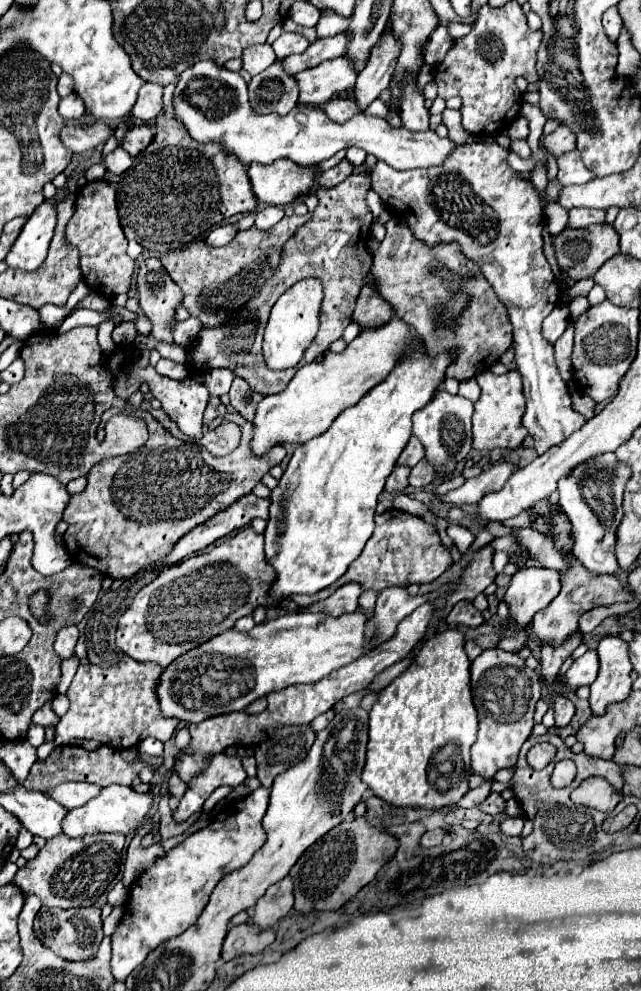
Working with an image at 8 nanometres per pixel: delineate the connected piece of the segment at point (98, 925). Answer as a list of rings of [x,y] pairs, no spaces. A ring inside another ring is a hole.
[[[42,907],[40,913],[36,915],[34,929],[38,939],[50,947],[56,955],[70,959],[70,961],[80,961],[88,959],[96,953],[96,947],[100,945],[102,935],[102,917],[100,917],[100,907],[78,907],[78,909],[50,909]]]

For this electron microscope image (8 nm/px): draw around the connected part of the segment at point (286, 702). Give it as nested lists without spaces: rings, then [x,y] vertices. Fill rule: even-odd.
[[[424,603],[420,605],[412,615],[408,615],[404,621],[400,621],[400,627],[396,631],[396,635],[388,641],[382,643],[380,647],[372,649],[368,655],[332,671],[328,677],[316,681],[316,683],[308,683],[308,685],[292,685],[288,689],[276,691],[268,695],[268,709],[250,717],[250,713],[240,711],[240,713],[228,713],[228,715],[218,715],[212,719],[206,719],[204,723],[198,725],[188,725],[188,731],[192,735],[192,755],[184,755],[178,763],[178,773],[180,777],[188,783],[196,773],[200,773],[200,769],[206,765],[206,757],[224,751],[226,747],[232,745],[258,745],[262,741],[262,737],[272,735],[272,731],[276,727],[286,727],[286,725],[306,725],[310,723],[314,717],[326,713],[328,709],[332,709],[340,699],[344,699],[350,693],[362,691],[368,687],[368,683],[386,667],[402,661],[416,645],[418,641],[422,641],[424,633],[426,633],[426,625],[432,617],[432,605]]]

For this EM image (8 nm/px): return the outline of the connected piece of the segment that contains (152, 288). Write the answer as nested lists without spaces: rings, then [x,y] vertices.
[[[154,257],[140,263],[136,285],[140,307],[152,323],[152,335],[164,343],[172,343],[176,309],[182,305],[184,299],[180,287],[170,279],[160,261]]]

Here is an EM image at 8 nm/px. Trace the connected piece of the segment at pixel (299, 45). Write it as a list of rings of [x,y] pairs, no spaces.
[[[282,33],[282,35],[272,43],[272,47],[274,47],[278,59],[286,59],[288,55],[304,53],[304,51],[310,47],[310,41],[308,41],[304,35],[300,35],[300,33]]]

